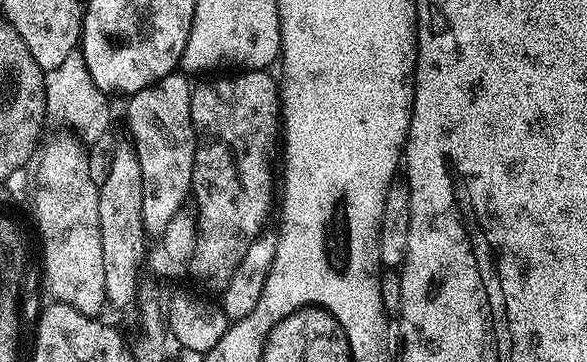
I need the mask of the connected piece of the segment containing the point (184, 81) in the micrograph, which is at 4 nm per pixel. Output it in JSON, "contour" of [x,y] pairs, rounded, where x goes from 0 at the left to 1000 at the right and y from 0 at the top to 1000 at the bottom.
{"contour":[[[298,199],[220,262],[216,279],[221,282],[215,293],[215,337],[221,345],[218,376],[239,442],[239,486],[245,497],[242,605],[256,652],[274,652],[286,608],[319,566],[315,558],[327,536],[337,378],[327,331],[325,246],[325,218],[315,202]]]}

